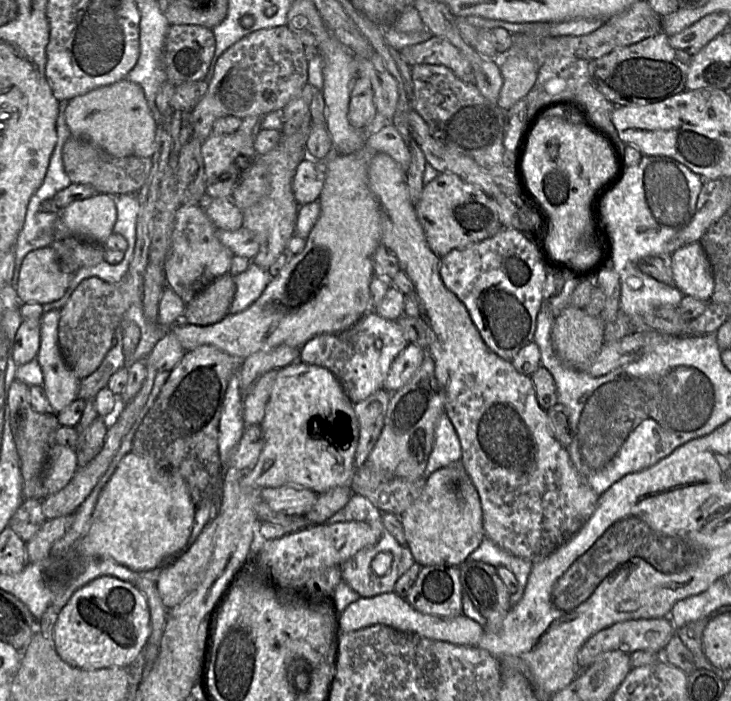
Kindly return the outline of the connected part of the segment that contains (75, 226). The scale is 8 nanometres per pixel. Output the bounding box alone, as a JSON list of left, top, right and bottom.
[61,194,117,244]

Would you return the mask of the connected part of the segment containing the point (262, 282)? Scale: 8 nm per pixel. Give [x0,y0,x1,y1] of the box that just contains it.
[229,261,270,314]

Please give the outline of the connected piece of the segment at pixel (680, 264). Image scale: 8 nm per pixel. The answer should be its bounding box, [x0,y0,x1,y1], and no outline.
[669,241,714,302]

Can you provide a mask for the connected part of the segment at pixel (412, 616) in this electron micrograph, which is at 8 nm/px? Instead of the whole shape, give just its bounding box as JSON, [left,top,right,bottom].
[340,593,484,646]

